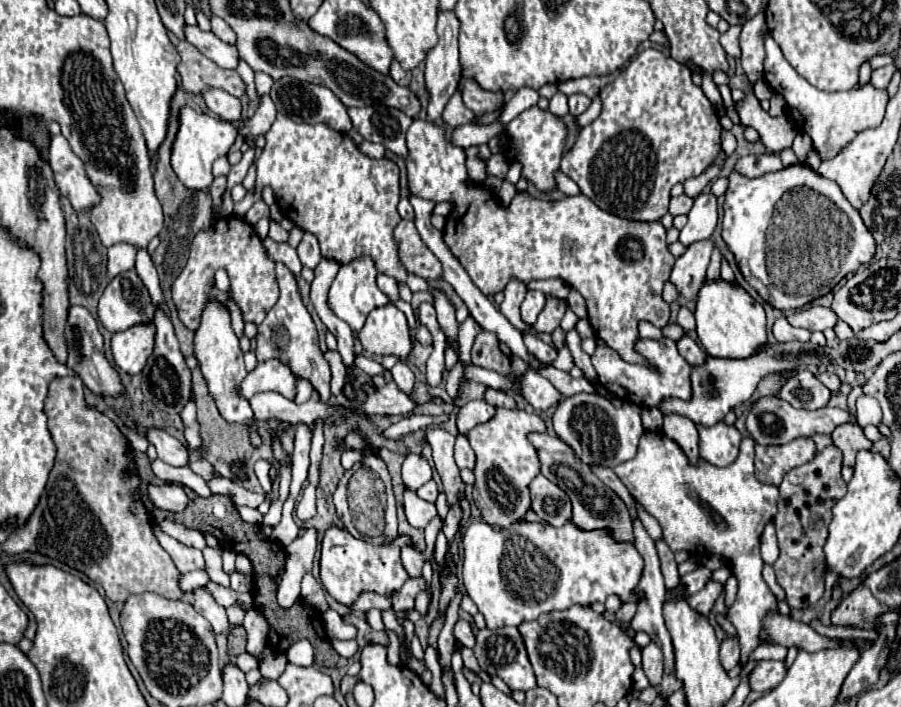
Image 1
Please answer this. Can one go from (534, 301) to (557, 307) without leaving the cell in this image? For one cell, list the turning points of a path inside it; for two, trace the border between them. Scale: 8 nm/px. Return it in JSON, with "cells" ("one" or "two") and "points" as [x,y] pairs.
{"cells":"two","points":[[532,325],[535,324],[537,318],[539,317],[539,314],[543,311],[543,308],[546,306],[547,297]]}

